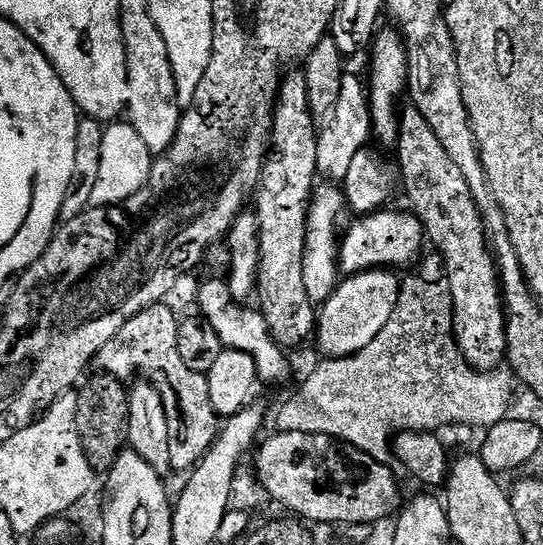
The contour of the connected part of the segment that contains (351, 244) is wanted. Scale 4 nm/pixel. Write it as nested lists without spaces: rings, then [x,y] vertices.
[[[386,208],[357,219],[346,236],[341,239],[341,271],[345,275],[375,271],[383,268],[399,268],[410,265],[420,254],[426,244],[426,233],[420,217],[406,211],[396,212]]]

